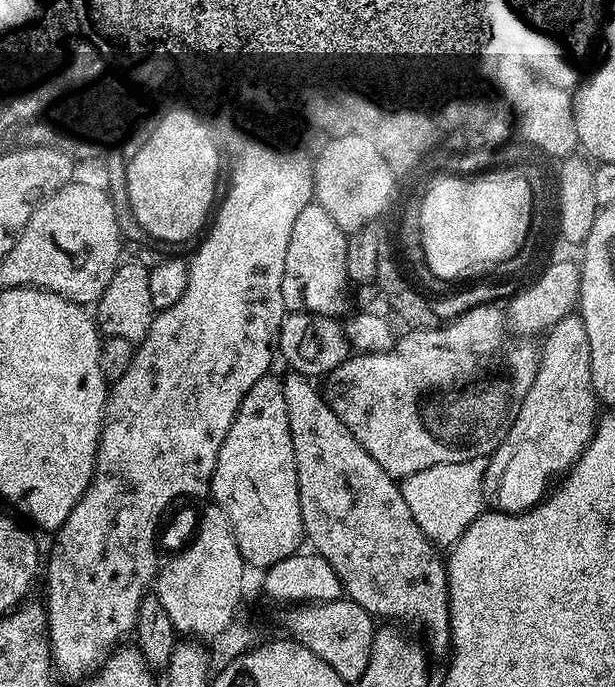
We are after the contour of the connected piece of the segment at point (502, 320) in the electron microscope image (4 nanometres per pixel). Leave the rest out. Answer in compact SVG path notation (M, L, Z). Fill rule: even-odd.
M480 304L477 308L471 308L466 314L441 323L435 328L413 328L405 331L405 336L401 335L392 348L386 349L384 352L361 351L359 354L349 355L348 359L342 361L335 370L327 373L326 399L328 403L336 411L338 418L342 418L342 422L350 430L350 434L354 434L354 438L358 438L358 442L362 442L362 446L368 451L370 458L374 458L374 462L378 462L378 466L382 466L382 470L386 470L386 474L403 478L423 468L429 468L431 464L445 464L457 459L461 454L471 453L468 452L471 448L486 443L496 431L499 433L505 427L518 393L529 388L536 376L536 365L540 362L540 354L537 345L531 344L533 343L531 339L518 336L509 329L505 313L501 309L499 312L496 308L499 307L492 304Z

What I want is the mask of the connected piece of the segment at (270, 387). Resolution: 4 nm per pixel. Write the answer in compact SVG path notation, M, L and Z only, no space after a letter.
M269 374L258 378L258 382L250 386L246 398L242 398L238 414L234 414L234 422L230 422L226 438L222 438L222 450L218 450L218 462L214 466L210 489L211 499L224 511L226 518L230 518L234 542L238 542L238 550L249 569L263 570L274 566L274 562L282 562L282 558L296 555L305 539L302 506L298 502L299 493L284 381L279 375L276 377L275 374Z

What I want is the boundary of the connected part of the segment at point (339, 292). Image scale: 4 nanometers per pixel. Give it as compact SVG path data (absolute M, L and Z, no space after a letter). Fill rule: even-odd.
M310 203L298 214L294 222L294 230L290 234L290 250L286 250L286 270L282 274L282 298L285 309L294 312L326 312L339 313L344 299L348 296L350 281L346 268L346 242L348 237L334 222L334 218L326 212L321 204Z

